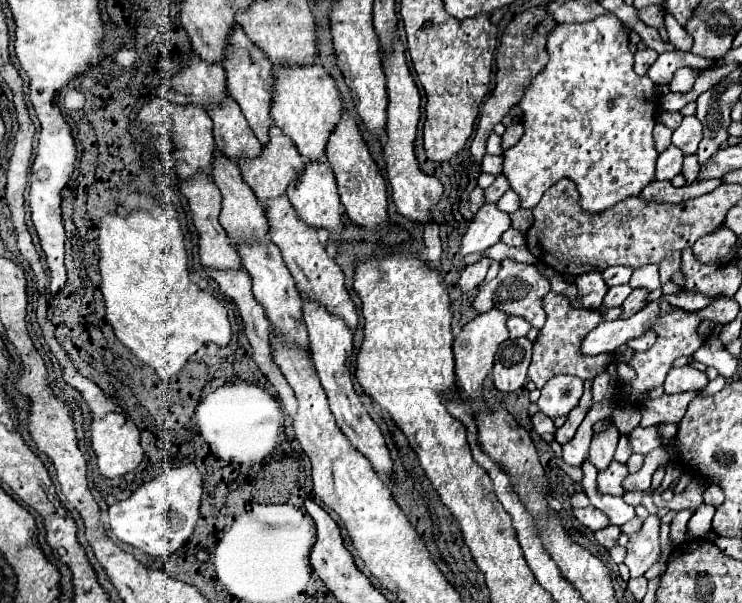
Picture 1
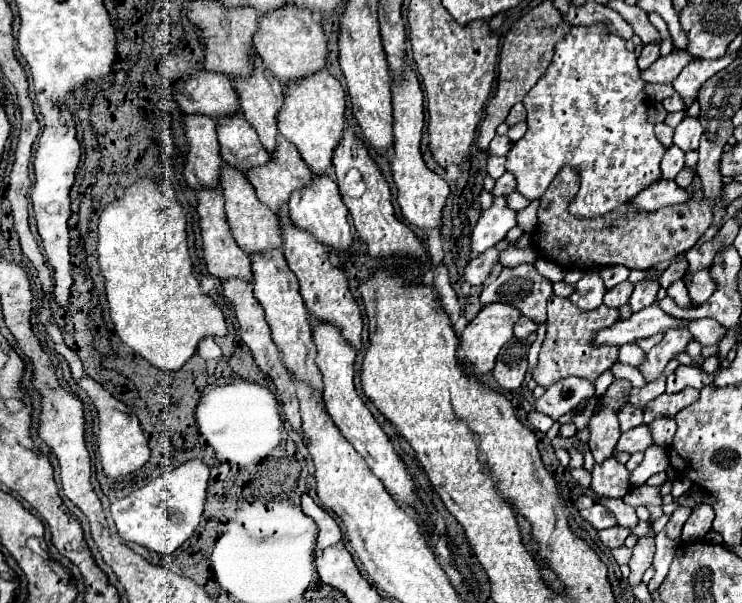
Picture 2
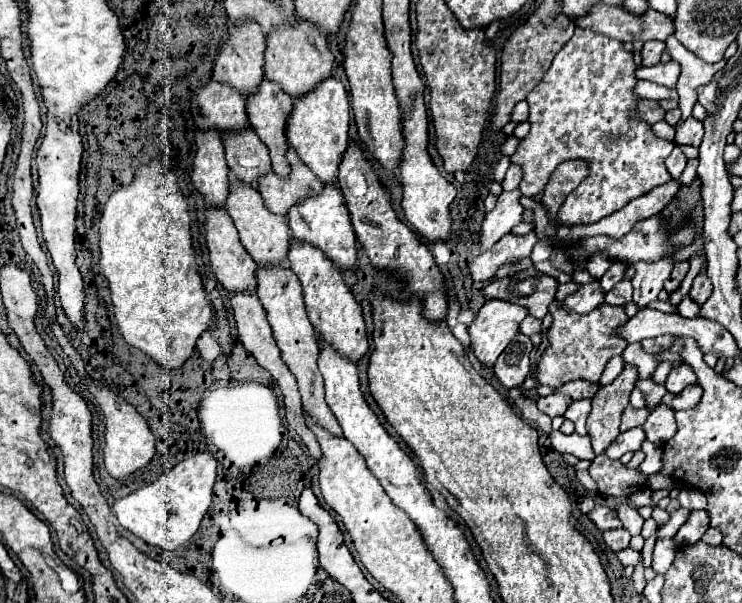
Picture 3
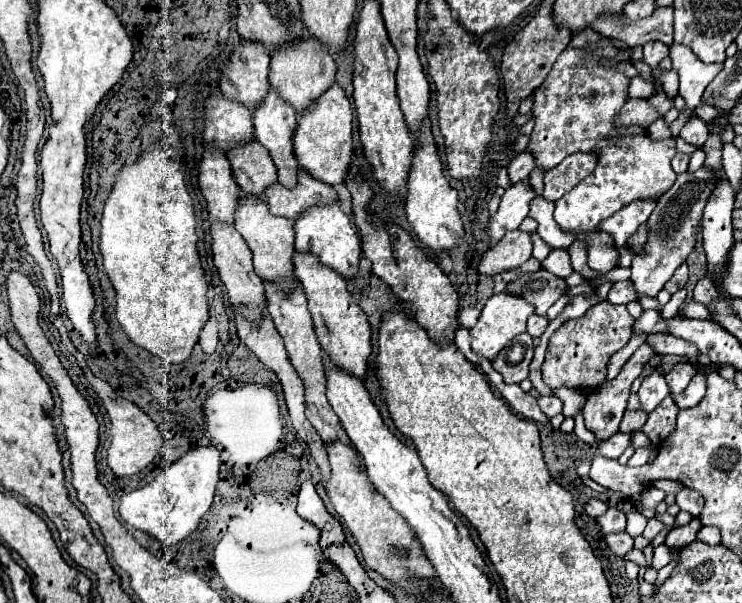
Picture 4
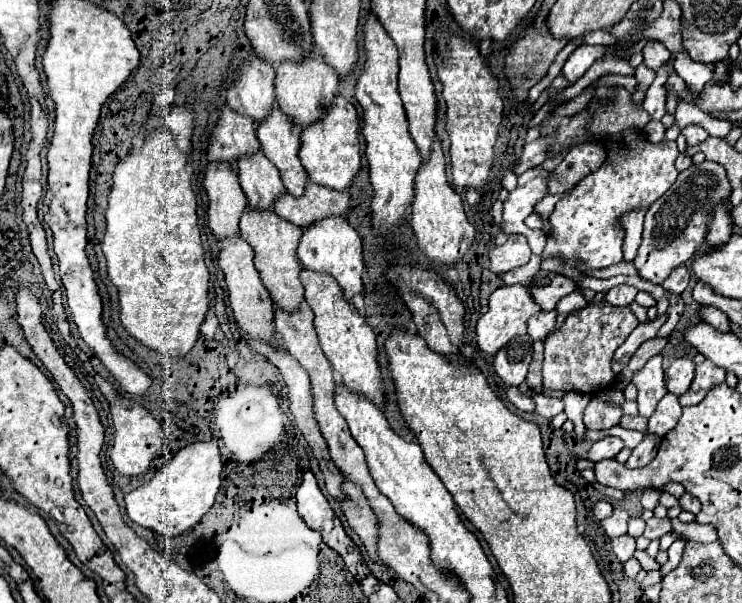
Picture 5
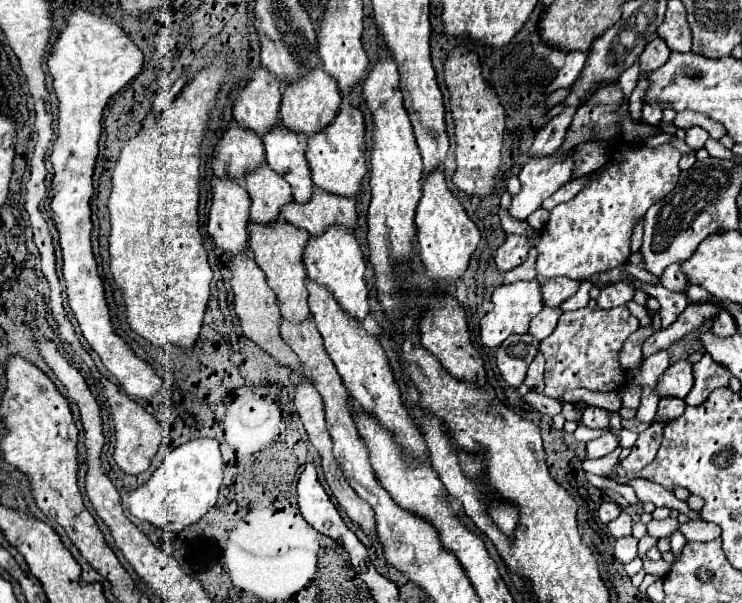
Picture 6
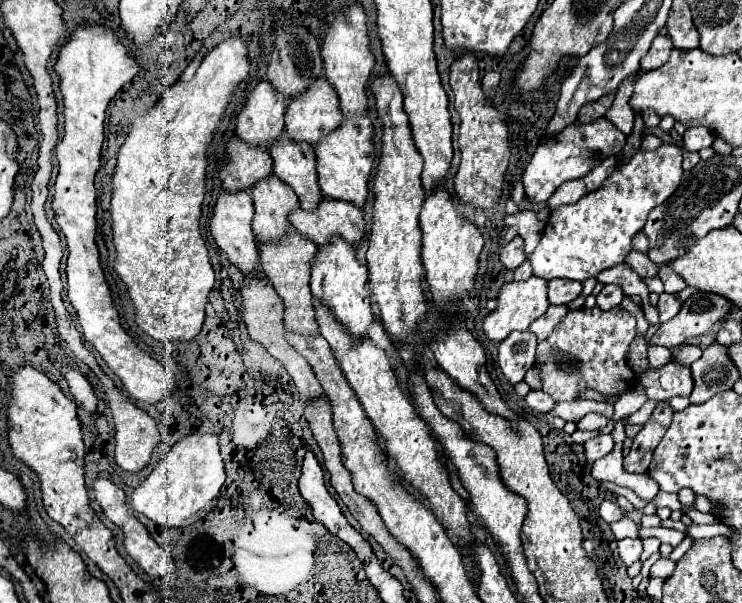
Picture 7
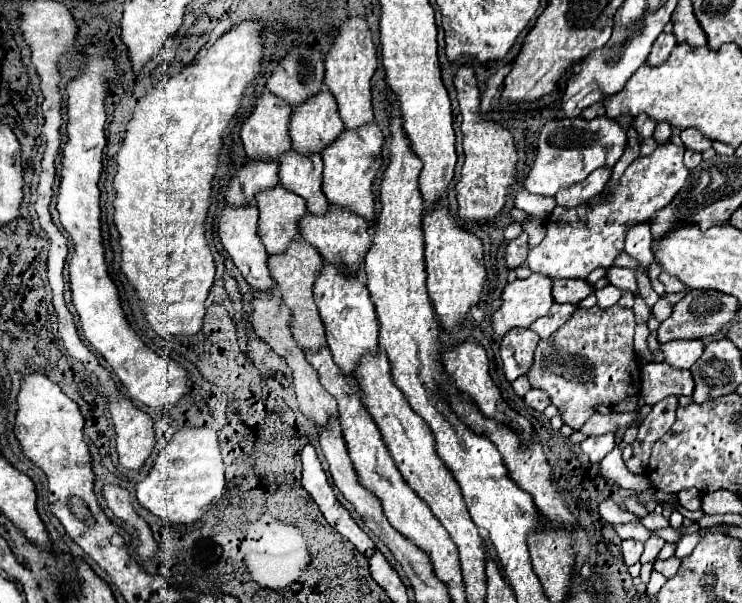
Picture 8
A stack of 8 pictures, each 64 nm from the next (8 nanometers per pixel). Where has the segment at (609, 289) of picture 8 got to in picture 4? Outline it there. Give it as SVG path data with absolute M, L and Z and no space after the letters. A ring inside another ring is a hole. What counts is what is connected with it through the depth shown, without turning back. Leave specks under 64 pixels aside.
M630 280L616 282L608 294L608 302L612 304L628 304L632 300L636 300L636 288Z

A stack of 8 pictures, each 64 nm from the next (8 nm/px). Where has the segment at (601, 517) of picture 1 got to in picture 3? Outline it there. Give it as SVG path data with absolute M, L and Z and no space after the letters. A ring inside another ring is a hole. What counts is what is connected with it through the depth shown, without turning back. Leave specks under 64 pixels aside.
M596 506L596 508L588 514L588 518L590 518L590 520L592 520L592 522L602 530L602 532L622 528L622 522L620 522L616 510L606 508L606 506Z

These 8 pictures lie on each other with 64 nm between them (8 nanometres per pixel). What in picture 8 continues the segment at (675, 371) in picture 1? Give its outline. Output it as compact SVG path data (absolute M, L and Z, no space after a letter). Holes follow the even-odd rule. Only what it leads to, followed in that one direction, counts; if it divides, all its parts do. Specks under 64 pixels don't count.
M652 362L642 368L642 398L656 404L666 396L692 396L694 380L690 370L678 370L664 362Z

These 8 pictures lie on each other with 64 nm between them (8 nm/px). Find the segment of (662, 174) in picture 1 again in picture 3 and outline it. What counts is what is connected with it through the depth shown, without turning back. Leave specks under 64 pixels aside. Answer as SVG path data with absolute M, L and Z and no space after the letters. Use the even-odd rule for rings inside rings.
M676 146L674 148L674 152L668 156L668 160L666 160L666 168L668 168L668 172L672 172L672 176L678 180L680 178L680 174L684 172L684 168L686 168L686 162L688 162L688 158L682 154L682 150Z

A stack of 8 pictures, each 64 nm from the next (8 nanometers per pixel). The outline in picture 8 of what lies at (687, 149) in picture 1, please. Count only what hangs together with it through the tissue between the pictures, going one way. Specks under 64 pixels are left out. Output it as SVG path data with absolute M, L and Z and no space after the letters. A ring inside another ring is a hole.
M686 128L686 130L682 130L682 132L680 132L680 138L682 138L684 146L686 146L688 150L694 150L694 152L704 152L704 150L708 150L708 148L712 146L712 142L710 142L706 136L702 136L702 132L696 130L696 128Z

